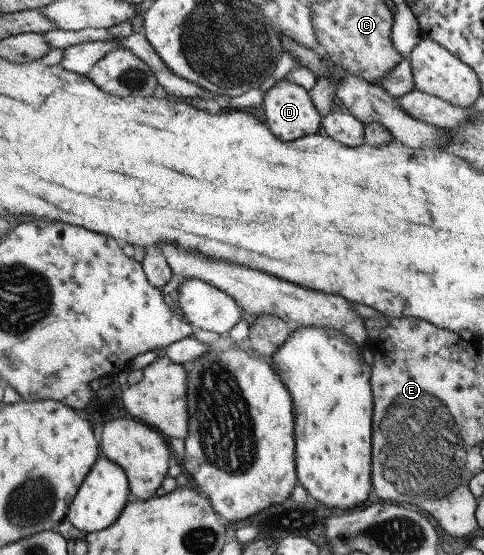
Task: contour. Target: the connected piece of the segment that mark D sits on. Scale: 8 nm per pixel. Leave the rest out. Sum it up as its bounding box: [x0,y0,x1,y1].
[263,77,322,140]

